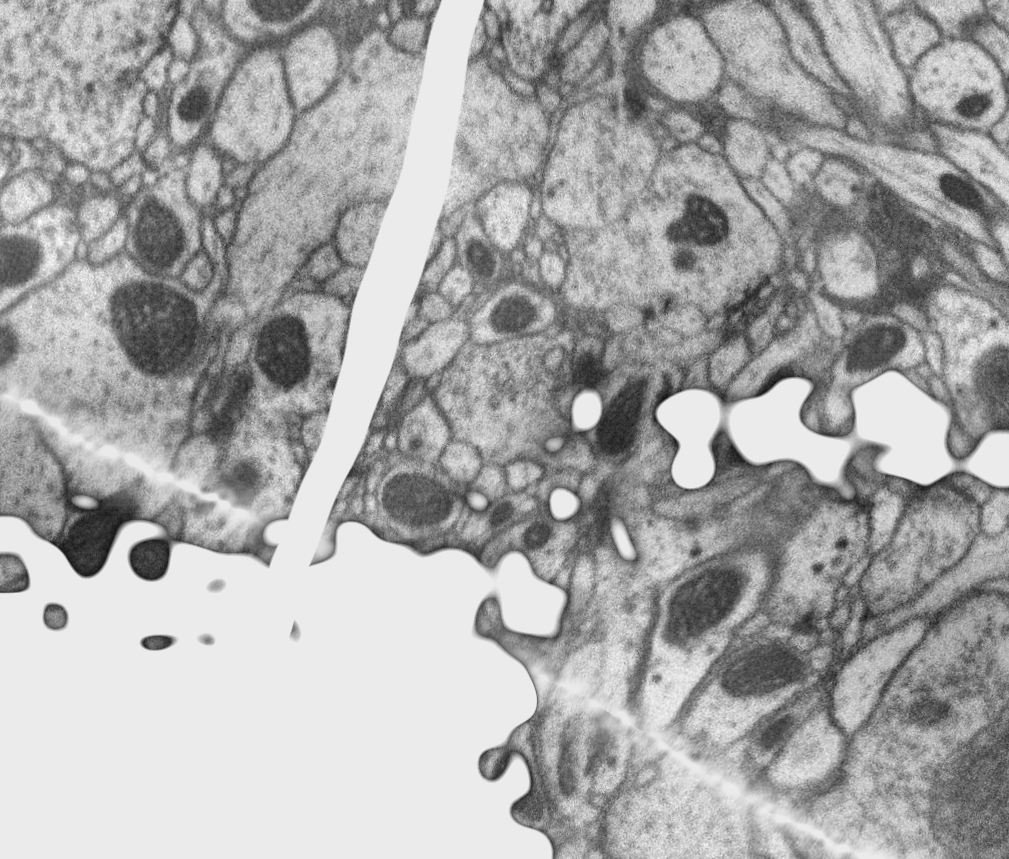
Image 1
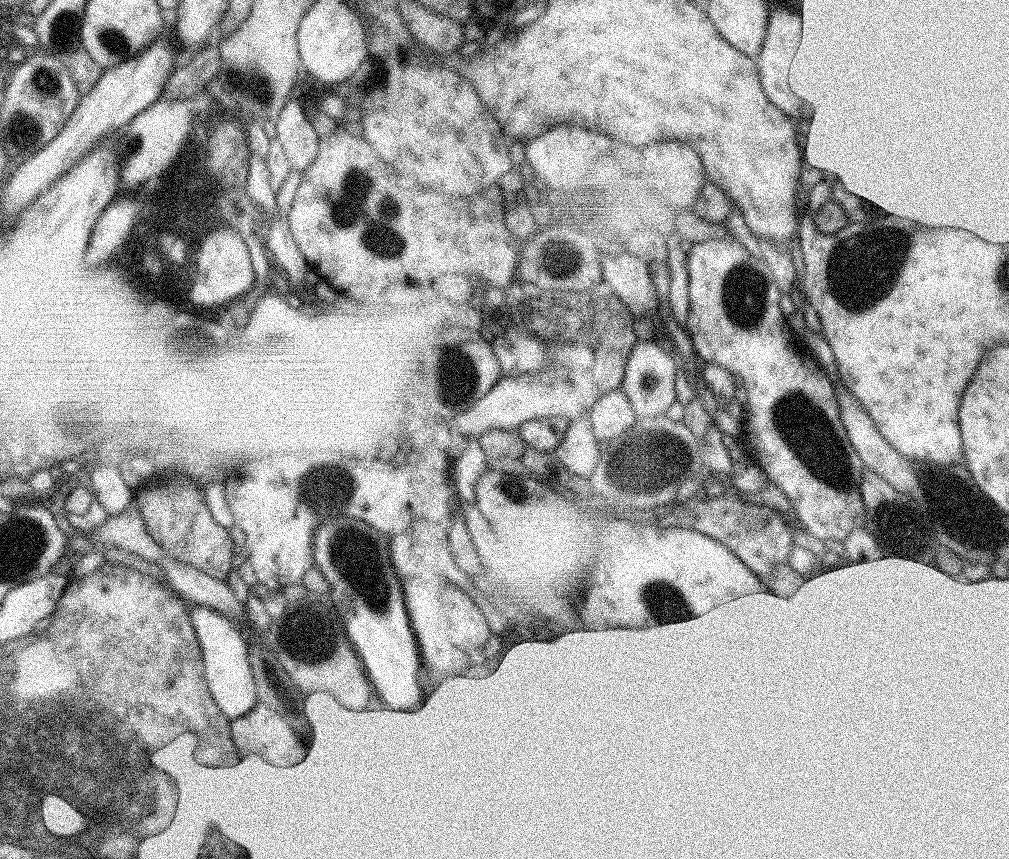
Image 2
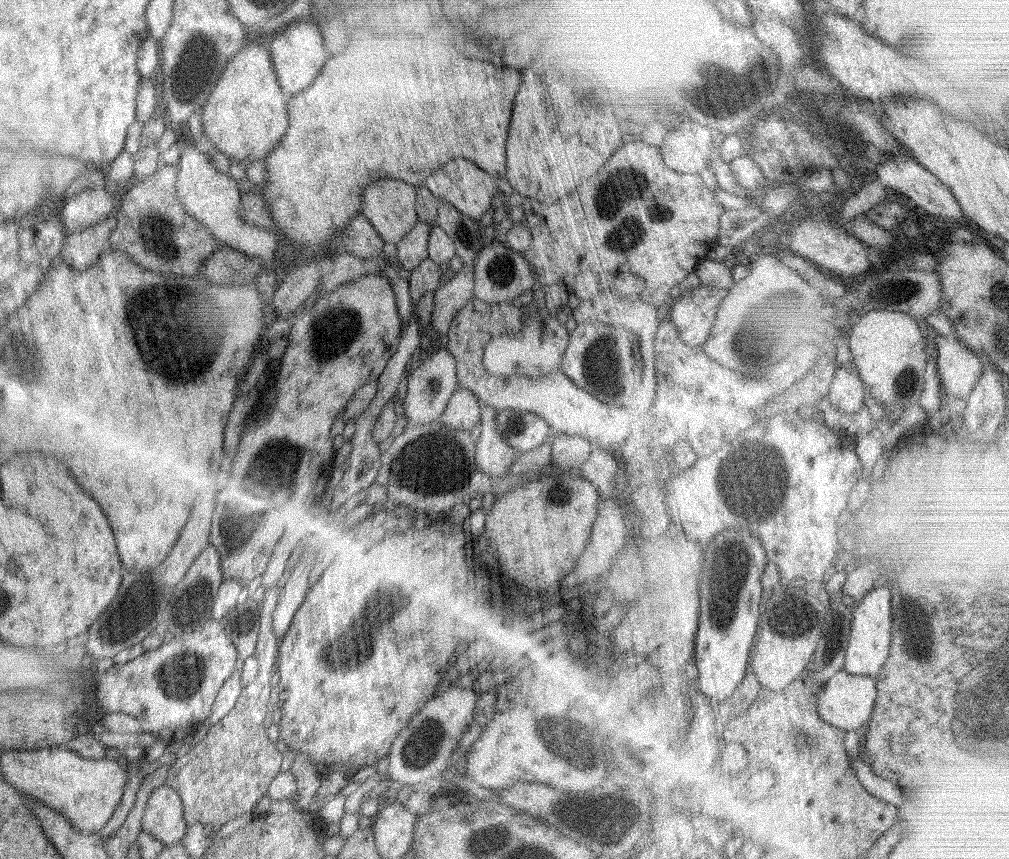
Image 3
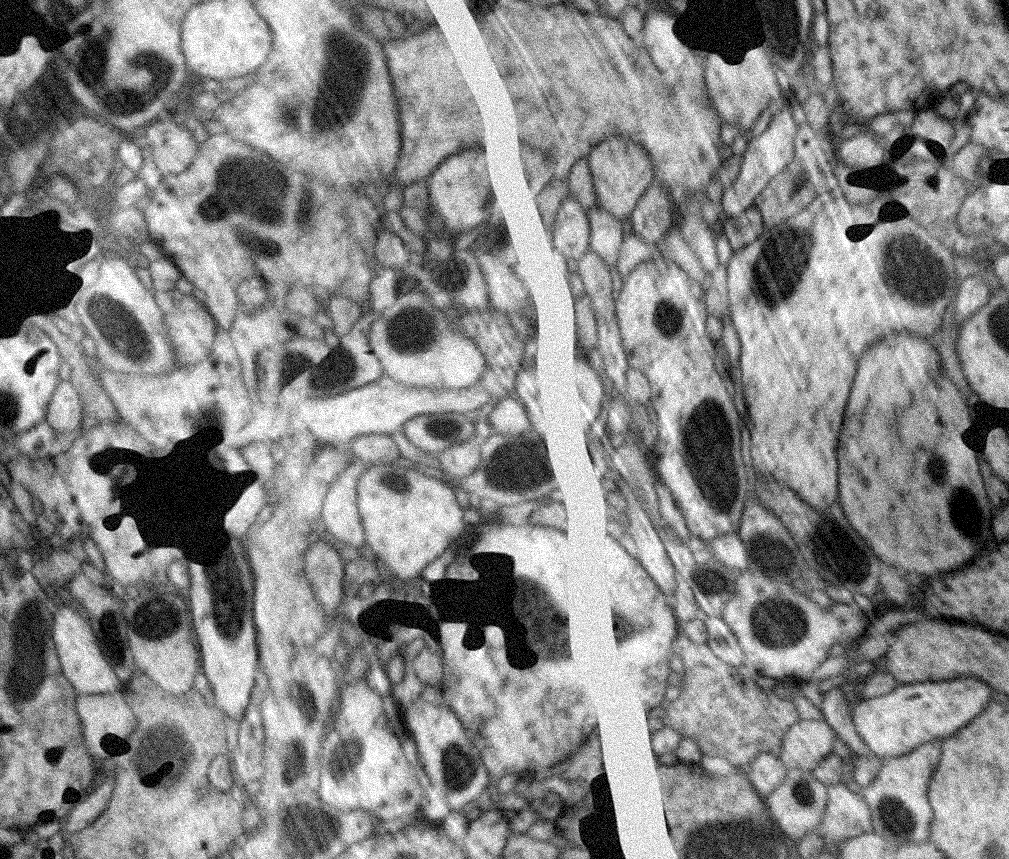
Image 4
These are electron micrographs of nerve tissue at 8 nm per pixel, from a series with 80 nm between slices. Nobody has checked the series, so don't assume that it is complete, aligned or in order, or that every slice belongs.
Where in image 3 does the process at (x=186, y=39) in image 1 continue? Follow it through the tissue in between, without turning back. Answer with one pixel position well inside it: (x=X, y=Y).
(x=157, y=13)

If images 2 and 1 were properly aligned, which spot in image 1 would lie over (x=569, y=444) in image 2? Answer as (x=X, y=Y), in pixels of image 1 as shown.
(x=495, y=485)

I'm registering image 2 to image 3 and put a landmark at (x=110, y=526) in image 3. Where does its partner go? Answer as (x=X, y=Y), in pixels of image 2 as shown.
(x=957, y=416)

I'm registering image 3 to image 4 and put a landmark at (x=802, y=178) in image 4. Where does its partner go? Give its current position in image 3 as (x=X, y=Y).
(x=155, y=231)

